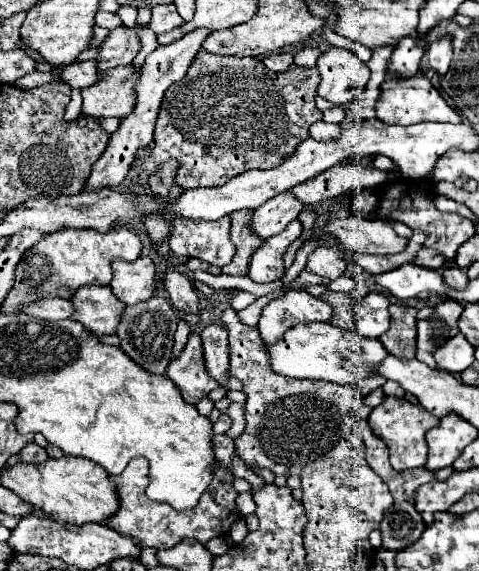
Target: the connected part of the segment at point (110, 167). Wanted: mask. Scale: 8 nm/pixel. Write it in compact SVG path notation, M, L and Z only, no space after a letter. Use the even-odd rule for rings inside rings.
M191 31L187 33L183 39L171 43L171 45L159 45L145 61L143 65L143 75L137 81L137 103L135 103L135 111L125 117L119 125L119 129L111 135L111 141L105 149L105 153L99 157L99 161L95 163L83 191L97 191L97 189L105 189L105 187L115 187L121 185L121 181L127 177L129 173L129 165L135 161L135 153L141 147L147 147L153 143L153 129L155 129L155 121L157 121L157 113L159 113L159 105L163 99L165 89L175 83L177 79L183 79L183 75L187 73L189 65L195 59L195 53L201 51L203 41L209 37L209 31Z

